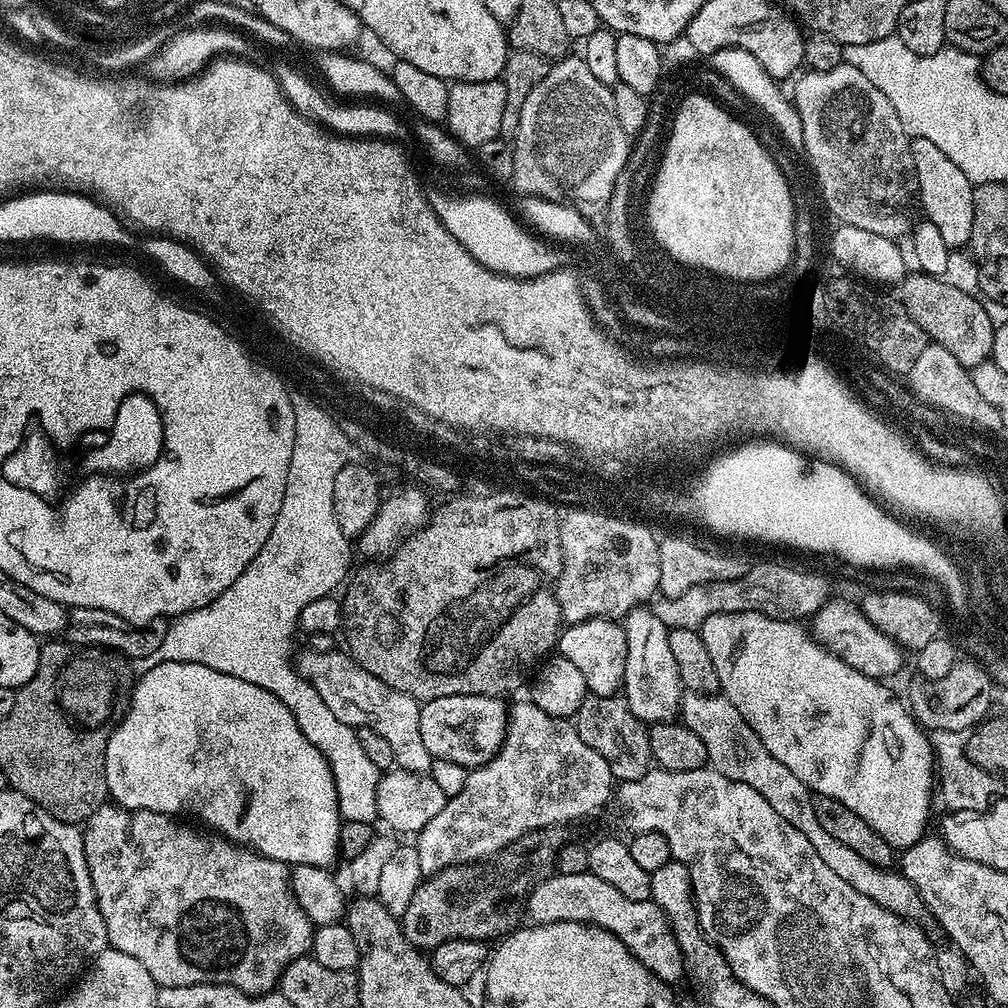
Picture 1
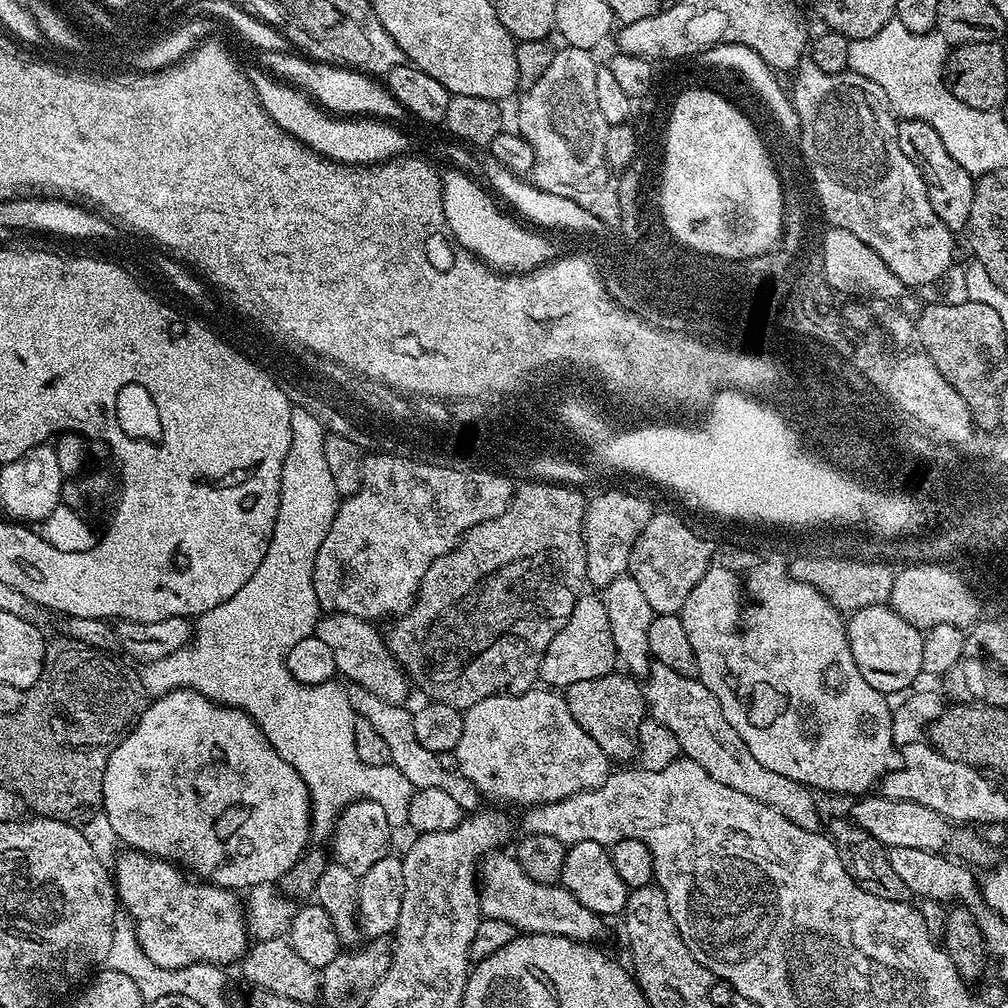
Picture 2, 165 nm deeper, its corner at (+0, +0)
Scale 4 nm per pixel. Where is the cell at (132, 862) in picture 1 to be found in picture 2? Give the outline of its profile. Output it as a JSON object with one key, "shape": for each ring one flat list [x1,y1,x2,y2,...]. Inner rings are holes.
{"shape":[[135,850,122,852,114,860,116,899,119,907,128,911,125,913,135,927,142,954,146,954,154,966,229,966,243,960,250,947,250,933,241,897,239,900,233,889,189,878,177,865,158,856]]}

